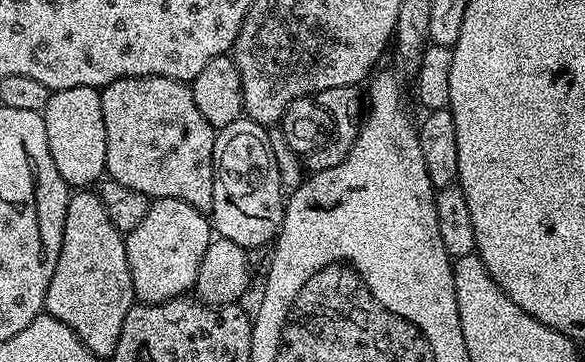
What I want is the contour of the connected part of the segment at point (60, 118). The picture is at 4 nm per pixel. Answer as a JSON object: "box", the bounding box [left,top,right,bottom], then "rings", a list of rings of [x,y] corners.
{"box":[42,86,106,190],"rings":[[[72,86],[51,91],[48,106],[42,113],[44,130],[48,134],[48,150],[56,170],[65,184],[74,190],[86,190],[97,185],[106,171],[106,135],[102,93],[97,88]]]}

